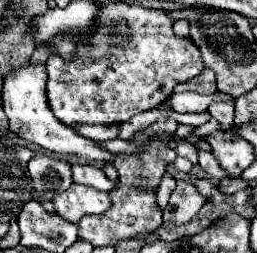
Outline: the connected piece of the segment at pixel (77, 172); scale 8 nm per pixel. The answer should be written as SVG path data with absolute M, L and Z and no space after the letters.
M72 165L72 179L74 183L88 185L100 191L110 191L114 187L114 183L104 175L104 171L94 165Z

